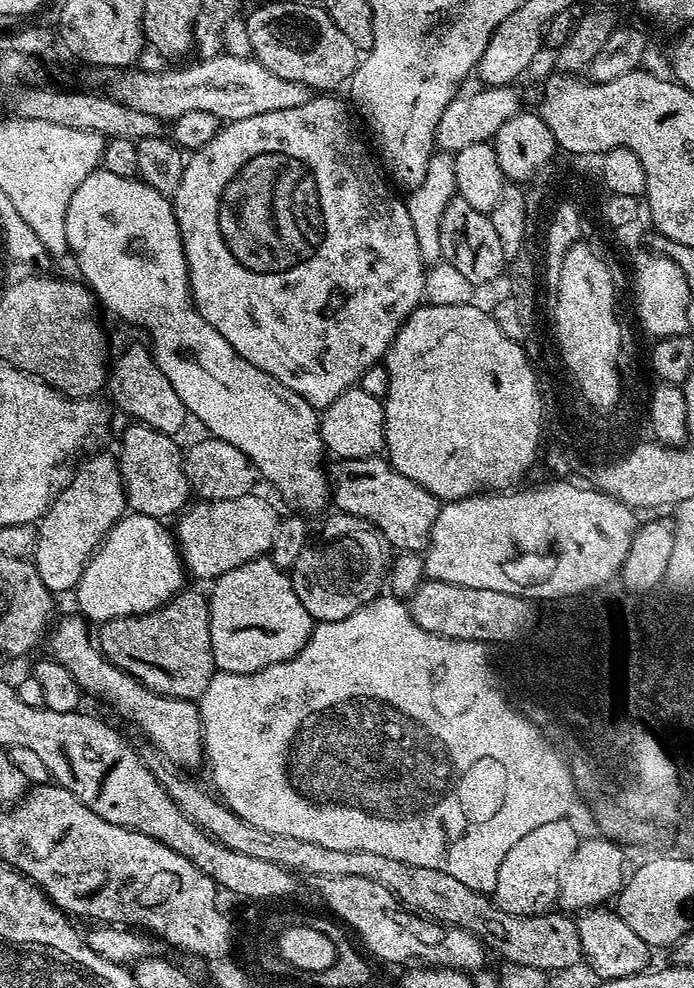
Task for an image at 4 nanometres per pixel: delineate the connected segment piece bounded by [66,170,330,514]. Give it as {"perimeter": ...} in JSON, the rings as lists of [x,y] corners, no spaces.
{"perimeter":[[[103,170],[94,171],[85,178],[82,186],[78,186],[78,190],[74,190],[74,198],[70,198],[70,206],[66,206],[66,242],[68,243],[68,252],[72,254],[76,252],[76,264],[80,267],[81,272],[79,275],[82,277],[83,283],[91,288],[97,301],[103,307],[105,304],[116,315],[122,316],[130,323],[137,324],[138,327],[148,331],[148,336],[152,339],[150,351],[152,357],[158,362],[158,370],[162,370],[162,374],[166,374],[170,386],[174,386],[178,398],[182,398],[189,417],[193,421],[197,420],[202,427],[209,428],[212,431],[209,433],[215,439],[230,442],[230,446],[238,446],[238,450],[242,450],[242,454],[248,456],[248,460],[255,466],[257,473],[263,479],[265,476],[280,491],[281,498],[289,500],[296,507],[293,509],[297,513],[320,512],[324,507],[329,507],[330,476],[326,468],[320,465],[324,456],[326,457],[326,449],[320,437],[320,417],[317,409],[308,404],[306,398],[294,394],[294,390],[290,390],[290,386],[282,386],[282,382],[278,382],[278,378],[270,378],[270,374],[266,374],[266,370],[258,370],[258,366],[246,362],[246,358],[242,358],[242,354],[238,354],[238,350],[234,350],[234,346],[230,346],[230,342],[226,342],[226,338],[222,338],[222,334],[218,334],[218,330],[214,330],[214,326],[210,326],[210,322],[206,322],[206,318],[202,318],[202,314],[198,314],[196,305],[192,302],[192,291],[188,285],[188,263],[184,257],[184,247],[178,230],[173,201],[167,196],[158,194],[158,190],[154,190],[139,178],[122,178],[122,174],[110,174]]]}

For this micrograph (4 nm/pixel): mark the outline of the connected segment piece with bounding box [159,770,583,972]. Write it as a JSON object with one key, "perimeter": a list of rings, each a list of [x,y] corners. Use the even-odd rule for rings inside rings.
{"perimeter":[[[161,771],[159,777],[170,798],[174,798],[174,802],[182,810],[182,814],[190,818],[190,822],[197,824],[223,848],[229,848],[238,854],[250,854],[250,858],[263,858],[266,862],[274,862],[293,874],[310,872],[318,878],[370,878],[386,886],[395,894],[397,900],[413,913],[427,916],[438,924],[449,924],[473,933],[483,941],[489,951],[494,950],[505,962],[553,972],[579,965],[583,959],[575,919],[567,913],[547,912],[522,916],[504,912],[489,895],[468,888],[442,870],[414,866],[398,858],[386,858],[386,854],[374,854],[370,850],[330,850],[330,846],[318,846],[318,842],[306,842],[290,834],[272,832],[268,828],[255,828],[229,810],[207,787],[199,788],[194,781],[184,777],[187,775],[179,771],[168,771],[172,772]]]}

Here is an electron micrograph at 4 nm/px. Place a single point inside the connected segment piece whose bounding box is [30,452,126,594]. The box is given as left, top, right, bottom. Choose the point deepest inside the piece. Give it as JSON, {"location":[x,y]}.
{"location":[71,529]}

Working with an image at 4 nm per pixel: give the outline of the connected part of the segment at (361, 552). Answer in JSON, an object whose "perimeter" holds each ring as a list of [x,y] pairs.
{"perimeter":[[[337,511],[320,529],[315,529],[314,535],[309,539],[307,546],[298,554],[298,562],[290,569],[292,589],[298,594],[298,602],[306,606],[313,621],[329,624],[350,618],[358,610],[362,610],[377,596],[381,595],[383,586],[390,576],[390,565],[394,560],[392,543],[382,535],[370,522],[357,516],[351,516]]]}

